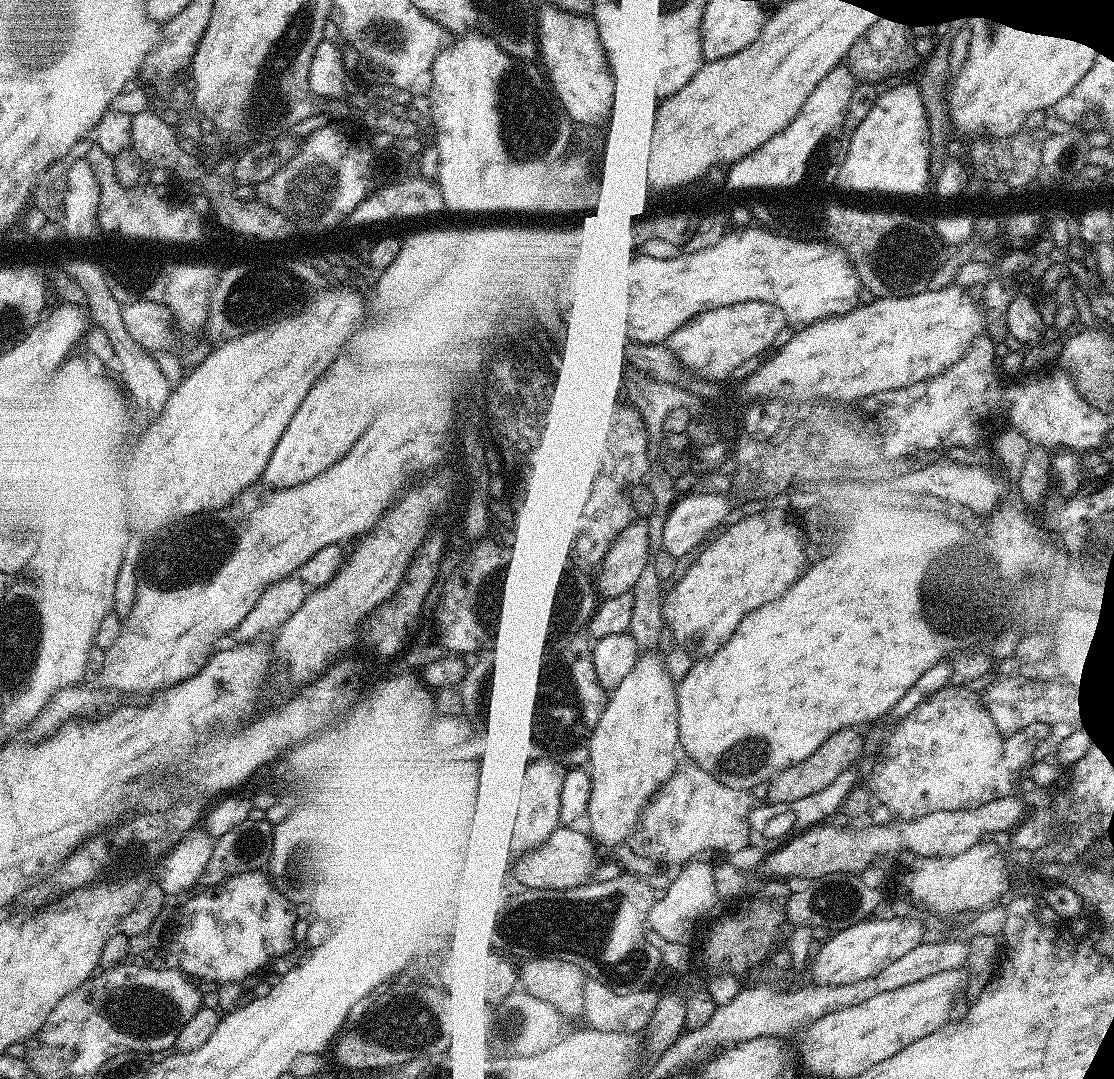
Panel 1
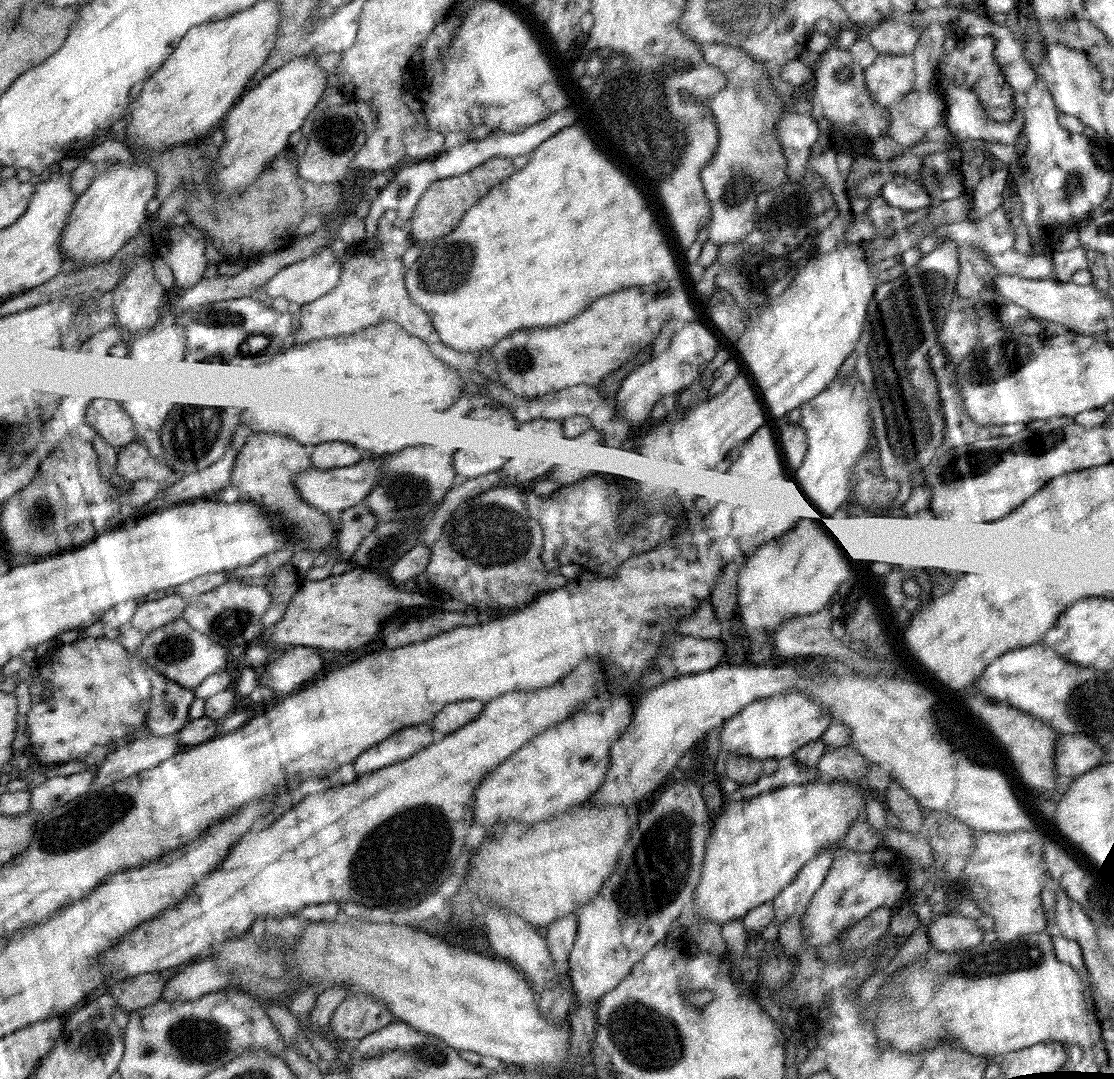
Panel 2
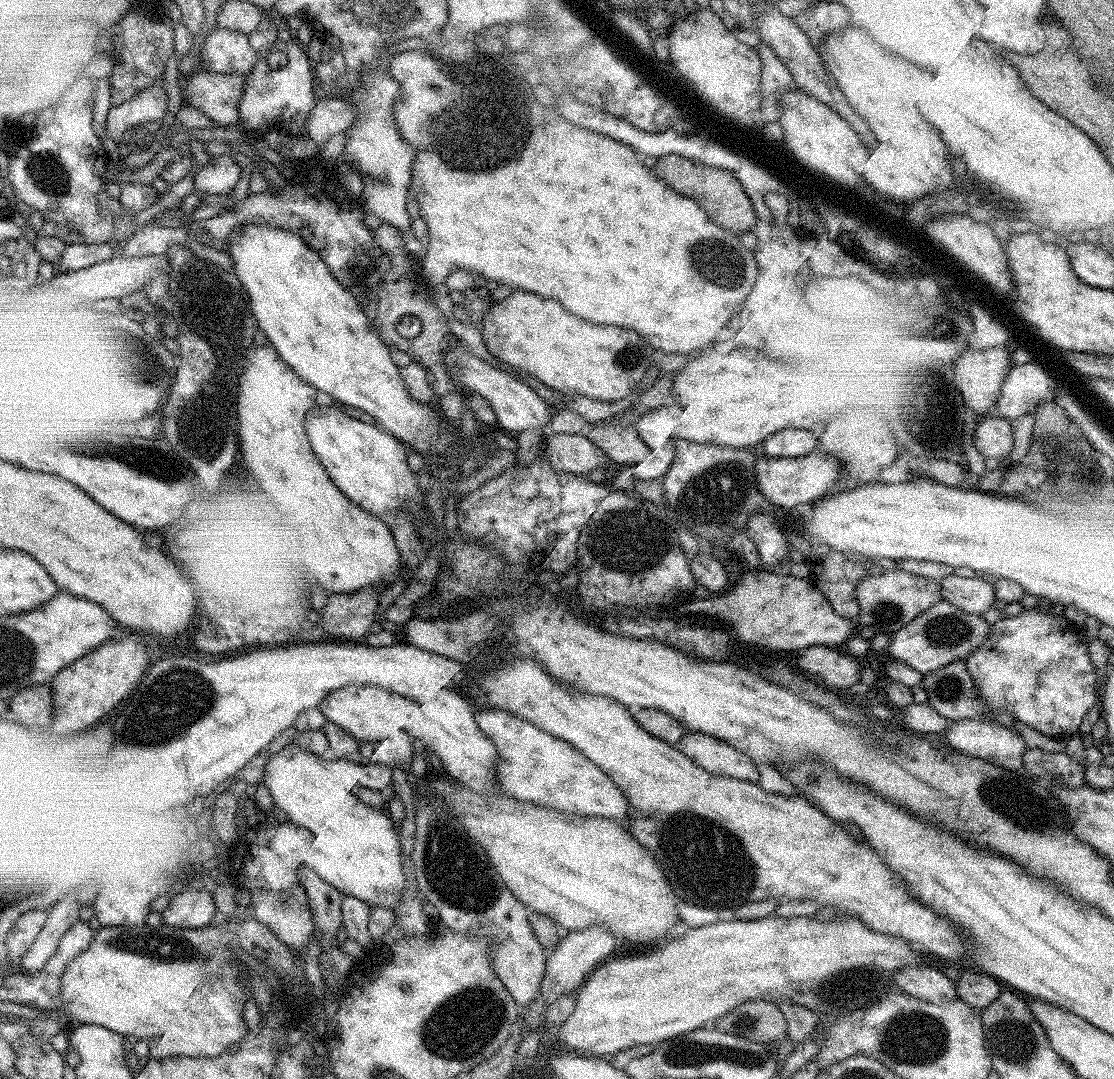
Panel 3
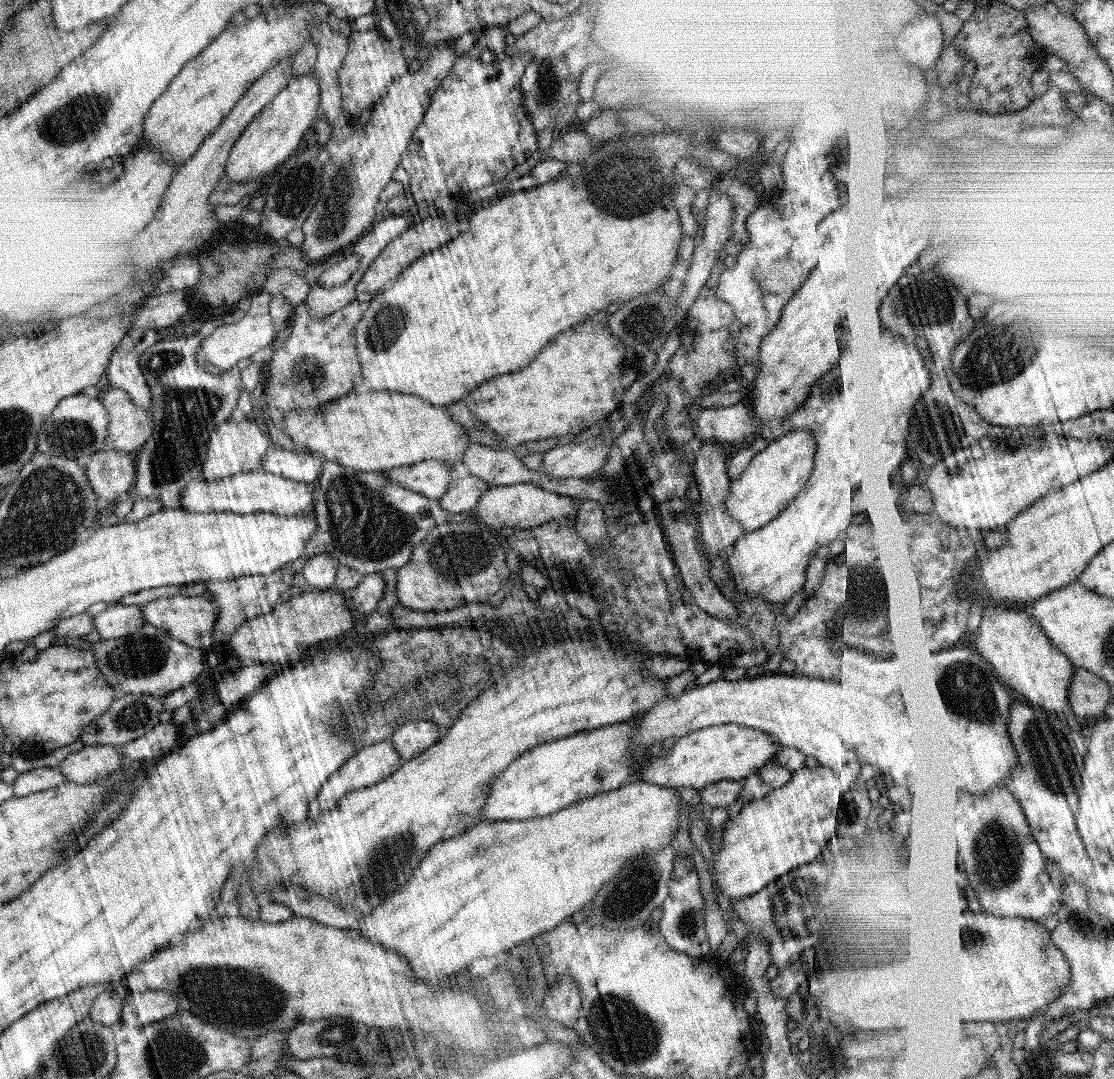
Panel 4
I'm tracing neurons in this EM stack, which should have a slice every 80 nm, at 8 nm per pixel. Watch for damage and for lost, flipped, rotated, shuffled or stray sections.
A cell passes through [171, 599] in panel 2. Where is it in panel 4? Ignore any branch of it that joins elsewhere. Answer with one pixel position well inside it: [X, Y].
[120, 621]

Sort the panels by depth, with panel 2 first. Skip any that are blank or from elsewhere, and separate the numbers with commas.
2, 3, 1, 4

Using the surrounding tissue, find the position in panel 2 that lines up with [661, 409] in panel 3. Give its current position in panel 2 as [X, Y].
[484, 412]

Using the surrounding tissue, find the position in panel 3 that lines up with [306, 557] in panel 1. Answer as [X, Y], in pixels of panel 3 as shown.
[665, 743]

